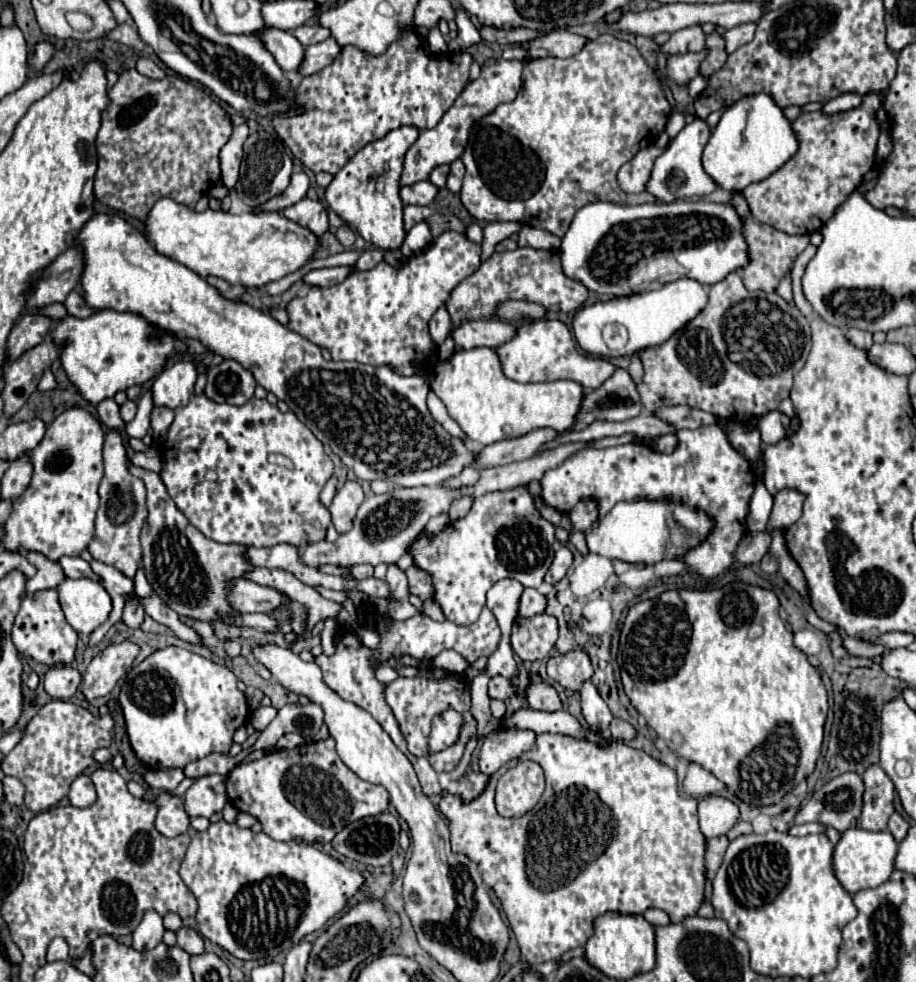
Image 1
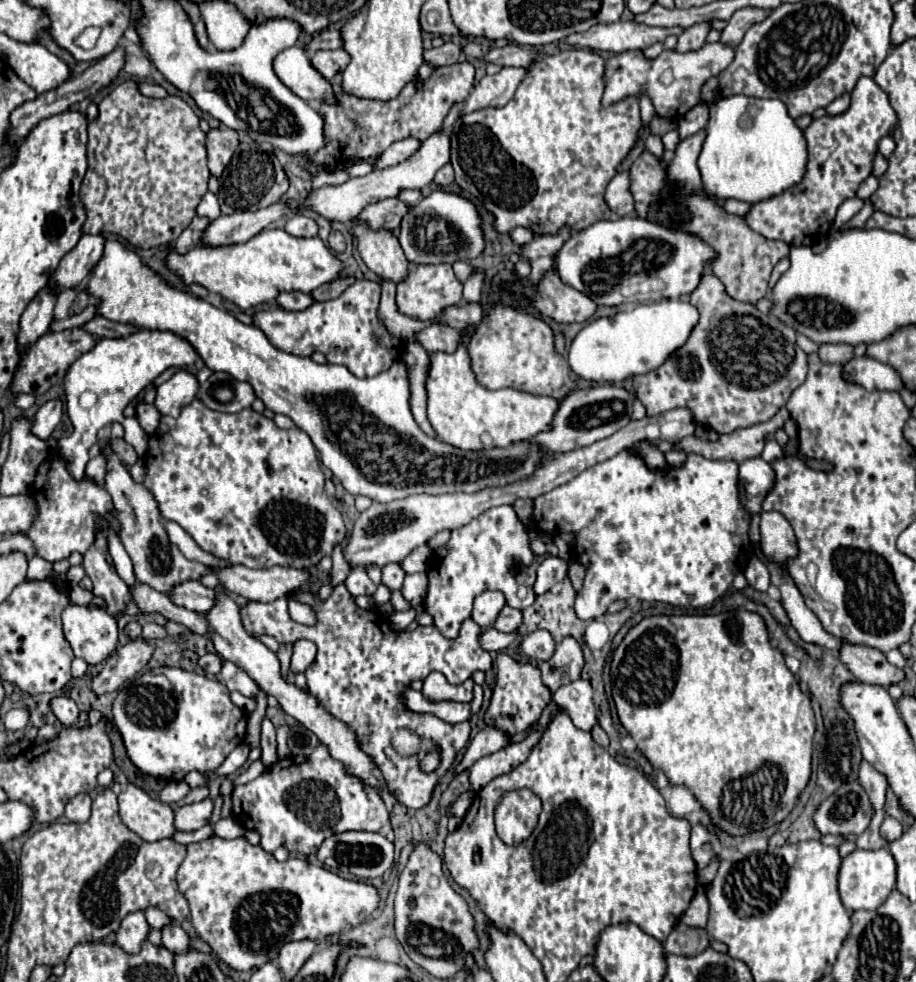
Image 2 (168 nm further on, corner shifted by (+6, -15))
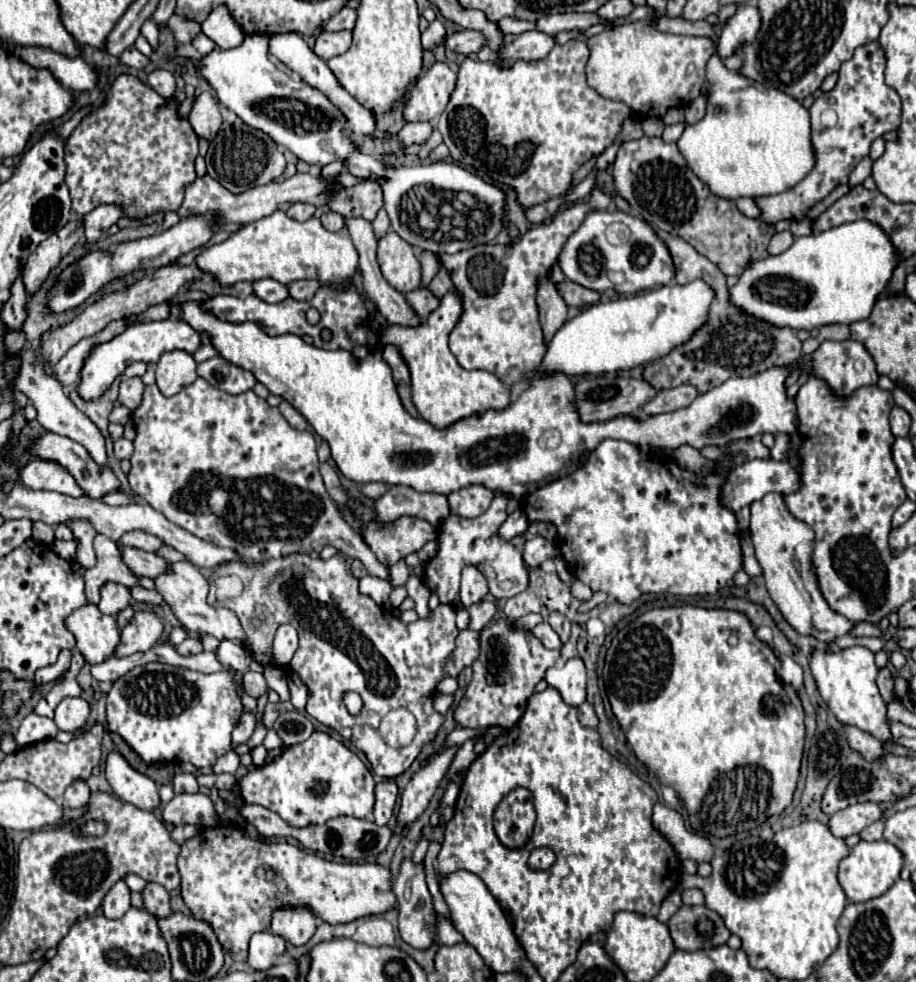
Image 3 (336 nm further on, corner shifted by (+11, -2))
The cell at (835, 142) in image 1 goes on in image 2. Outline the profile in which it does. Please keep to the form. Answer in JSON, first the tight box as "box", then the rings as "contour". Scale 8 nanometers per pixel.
{"box":[746,76,898,246],"contour":[[[862,76],[856,82],[850,96],[852,96],[852,100],[850,100],[850,106],[846,112],[842,112],[838,116],[826,114],[826,116],[814,120],[804,130],[804,136],[808,140],[808,170],[804,174],[804,180],[798,186],[786,190],[784,194],[752,206],[752,210],[746,216],[746,224],[754,232],[760,232],[768,240],[784,240],[790,246],[814,246],[814,242],[818,244],[820,240],[824,240],[828,236],[828,230],[832,226],[832,220],[836,216],[838,206],[844,200],[854,198],[860,182],[872,174],[872,162],[874,162],[874,156],[878,152],[878,140],[884,136],[892,136],[892,132],[898,124],[898,118],[896,118],[894,108],[890,106],[886,92],[868,76]]]}

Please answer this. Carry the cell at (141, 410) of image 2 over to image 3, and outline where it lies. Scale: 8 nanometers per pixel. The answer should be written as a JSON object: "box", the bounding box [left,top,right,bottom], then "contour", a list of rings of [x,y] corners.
{"box":[119,377,145,411],"contour":[[[139,377],[123,379],[121,387],[119,387],[119,401],[125,407],[129,407],[131,411],[135,411],[135,407],[139,407],[139,403],[143,399],[143,391],[145,391],[145,385],[141,383]]]}

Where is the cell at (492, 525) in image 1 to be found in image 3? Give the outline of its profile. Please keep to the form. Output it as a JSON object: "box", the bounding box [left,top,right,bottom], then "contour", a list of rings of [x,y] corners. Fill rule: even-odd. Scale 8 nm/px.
{"box":[425,491,527,605],"contour":[[[495,491],[495,499],[491,507],[473,519],[463,519],[459,515],[449,515],[441,527],[439,527],[439,549],[433,559],[425,563],[425,583],[427,587],[437,593],[441,603],[453,605],[459,597],[459,579],[461,571],[467,565],[477,567],[487,579],[489,579],[489,591],[497,599],[509,599],[521,591],[527,589],[527,569],[523,565],[521,551],[511,545],[509,541],[503,541],[499,537],[499,527],[507,519],[507,497],[501,491]],[[509,581],[511,587],[503,587],[503,583]]]}

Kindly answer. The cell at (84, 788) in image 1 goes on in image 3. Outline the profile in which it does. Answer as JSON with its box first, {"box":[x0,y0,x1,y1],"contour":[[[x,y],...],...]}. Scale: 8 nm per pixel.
{"box":[63,781,89,807],"contour":[[[75,781],[63,793],[63,807],[85,807],[89,801],[89,787],[85,781]]]}

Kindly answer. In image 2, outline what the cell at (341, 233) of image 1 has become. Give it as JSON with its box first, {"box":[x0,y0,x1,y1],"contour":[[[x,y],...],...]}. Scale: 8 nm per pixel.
{"box":[328,230,346,252],"contour":[[[332,230],[332,232],[330,232],[328,244],[330,244],[330,248],[332,248],[334,252],[344,252],[344,248],[346,248],[346,240],[344,240],[344,236],[342,236],[338,230]]]}

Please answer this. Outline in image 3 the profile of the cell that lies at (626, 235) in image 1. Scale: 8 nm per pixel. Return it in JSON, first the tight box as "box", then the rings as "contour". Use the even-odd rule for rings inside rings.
{"box":[557,211,675,293],"contour":[[[591,211],[585,221],[579,225],[579,229],[565,241],[563,251],[557,259],[561,271],[565,277],[573,283],[579,283],[593,291],[605,291],[605,289],[627,289],[625,293],[639,293],[645,289],[651,289],[653,285],[667,285],[675,277],[675,265],[671,259],[671,253],[667,251],[667,245],[657,235],[657,231],[641,217],[635,217],[625,211]],[[609,227],[621,227],[625,229],[625,237],[617,233],[615,237],[607,237]],[[607,273],[623,273],[625,283],[615,285]]]}

